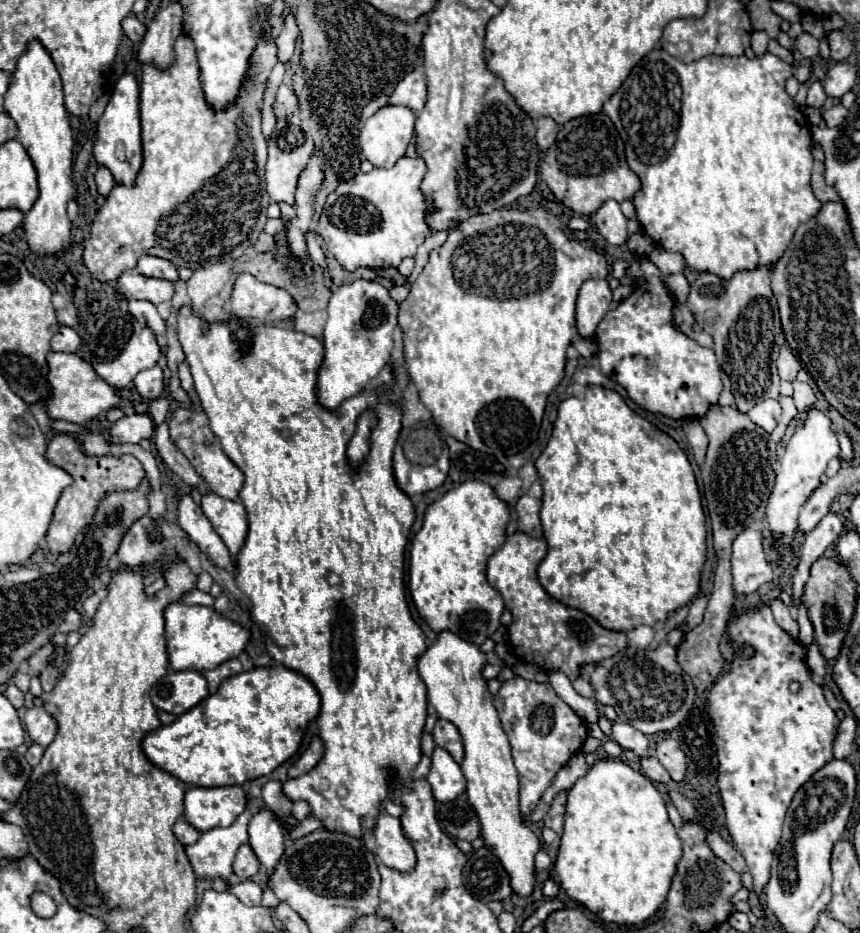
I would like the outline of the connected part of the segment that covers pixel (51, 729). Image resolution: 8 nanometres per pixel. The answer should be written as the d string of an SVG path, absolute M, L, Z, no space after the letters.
M42 707L28 709L28 713L24 717L24 725L26 725L26 731L32 737L32 741L42 747L48 747L54 741L56 731L58 731L58 723Z

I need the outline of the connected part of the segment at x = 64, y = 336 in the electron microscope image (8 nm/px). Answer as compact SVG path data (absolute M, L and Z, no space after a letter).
M60 327L58 333L52 337L52 351L64 351L74 353L80 347L82 339L72 327Z

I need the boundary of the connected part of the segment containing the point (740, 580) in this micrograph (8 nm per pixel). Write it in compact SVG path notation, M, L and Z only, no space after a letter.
M748 527L736 539L732 547L732 575L734 589L738 593L752 593L764 583L774 581L774 571L766 559L762 533Z

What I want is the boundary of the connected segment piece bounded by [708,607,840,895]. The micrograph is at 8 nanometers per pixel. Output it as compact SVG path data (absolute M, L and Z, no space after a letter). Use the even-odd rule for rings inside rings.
M770 607L750 611L730 623L728 633L732 637L734 649L742 643L750 643L756 649L754 659L740 659L734 655L730 671L716 681L708 693L708 713L714 723L718 743L716 755L720 761L718 767L718 787L726 811L726 827L736 849L748 863L748 869L754 879L754 893L760 895L770 879L770 865L774 859L774 849L778 847L784 815L794 797L794 793L824 765L832 759L832 741L838 731L838 719L828 707L822 687L816 685L806 667L806 649L790 639L774 621ZM790 683L800 683L800 691L792 693Z

